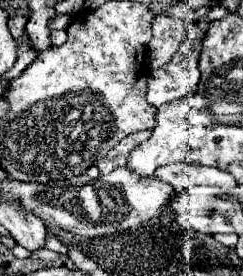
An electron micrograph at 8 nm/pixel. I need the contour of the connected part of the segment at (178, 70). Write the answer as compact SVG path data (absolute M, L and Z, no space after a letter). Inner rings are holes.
M183 42L169 64L159 70L151 70L151 76L147 78L147 100L159 108L177 98L189 96L199 82L197 60L199 54L193 52L187 42Z

